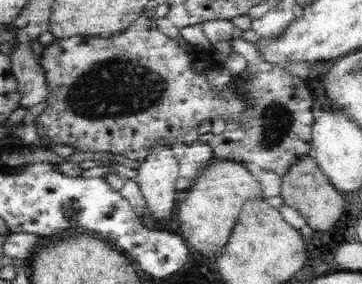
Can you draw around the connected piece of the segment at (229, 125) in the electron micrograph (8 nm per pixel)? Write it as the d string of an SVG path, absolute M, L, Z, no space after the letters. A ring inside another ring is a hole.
M234 36L231 40L232 52L242 54L247 60L247 67L236 77L237 90L244 95L244 109L240 113L232 114L226 118L226 130L222 134L212 136L207 144L212 147L213 156L220 160L234 160L244 164L253 164L268 172L275 172L280 176L300 160L302 156L309 155L312 148L312 104L314 99L308 88L304 86L302 78L294 78L282 66L272 66L257 56L256 45L240 37Z

